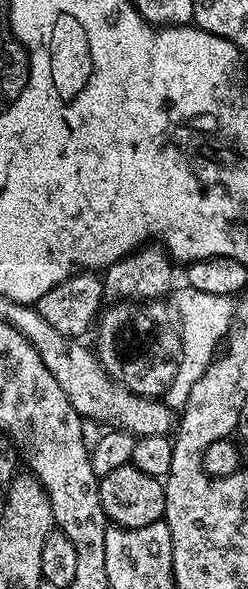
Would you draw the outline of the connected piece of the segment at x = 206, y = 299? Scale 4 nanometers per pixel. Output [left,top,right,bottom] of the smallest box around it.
[163,285,231,409]

